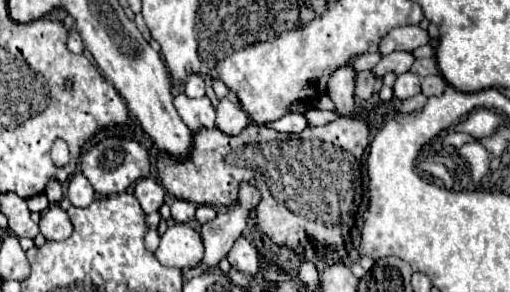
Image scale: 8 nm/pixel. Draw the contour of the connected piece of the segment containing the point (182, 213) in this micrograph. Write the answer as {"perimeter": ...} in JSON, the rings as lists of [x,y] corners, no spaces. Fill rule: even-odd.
{"perimeter":[[[182,199],[172,201],[172,217],[176,219],[176,223],[190,223],[194,219],[194,213],[196,213],[194,203]]]}

